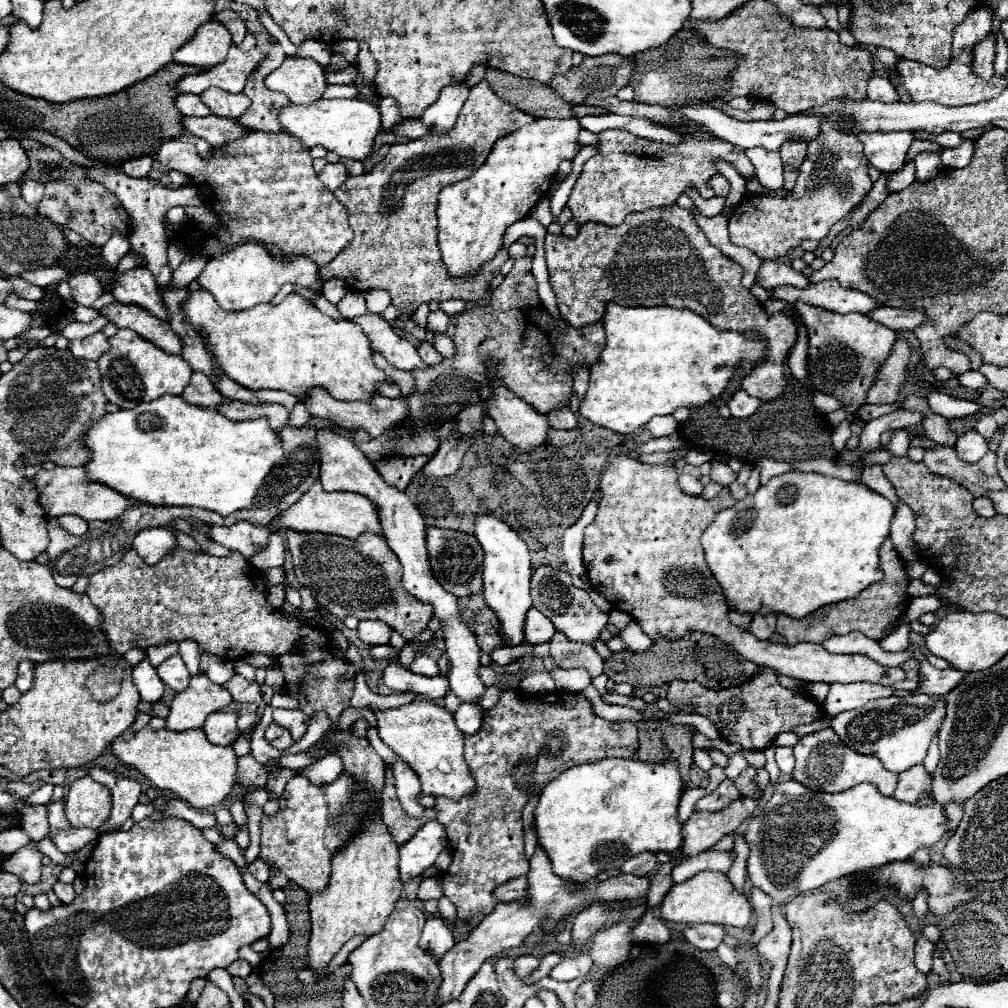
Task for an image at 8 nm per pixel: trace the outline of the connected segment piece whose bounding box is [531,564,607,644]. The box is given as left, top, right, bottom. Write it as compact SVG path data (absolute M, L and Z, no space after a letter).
M547 564L535 568L531 576L531 590L533 590L533 606L541 610L545 616L549 616L553 626L573 642L591 644L593 640L599 638L599 632L607 624L607 614L603 614L593 604L587 590L575 588L571 582L571 576L567 572L561 572L559 568L553 568Z

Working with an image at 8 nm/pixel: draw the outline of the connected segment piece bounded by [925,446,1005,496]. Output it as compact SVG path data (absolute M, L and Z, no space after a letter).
M933 446L925 448L925 466L933 474L943 474L959 484L963 484L973 496L983 496L989 490L1003 490L1005 482L1001 482L995 468L995 454L987 452L979 462L967 464L957 458L955 450L949 446Z

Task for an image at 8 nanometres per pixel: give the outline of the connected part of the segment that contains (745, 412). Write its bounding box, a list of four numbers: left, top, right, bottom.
[727,388,759,418]

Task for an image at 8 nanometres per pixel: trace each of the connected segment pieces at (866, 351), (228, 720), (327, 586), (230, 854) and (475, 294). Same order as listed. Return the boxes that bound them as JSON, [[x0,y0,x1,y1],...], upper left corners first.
[[795,302,897,416],[203,712,239,746],[287,532,433,642],[215,840,247,870],[319,80,535,310]]

